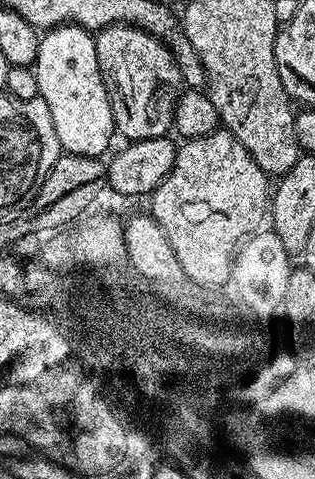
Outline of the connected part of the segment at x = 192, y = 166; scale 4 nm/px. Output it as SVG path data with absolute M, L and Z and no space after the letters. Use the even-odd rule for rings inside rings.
M218 128L212 130L207 136L199 136L182 141L177 147L177 155L175 156L175 164L171 168L171 172L163 180L163 184L159 184L159 188L154 190L151 195L153 207L151 213L154 220L163 228L163 232L167 236L167 240L171 244L171 248L175 252L175 256L179 256L179 264L183 264L183 272L195 284L206 288L218 288L230 281L233 273L233 259L241 243L250 235L255 234L262 229L263 223L266 221L267 211L271 206L271 178L263 172L263 168L259 168L259 164L255 164L255 160L251 160L251 152L247 152L247 148L243 148L243 144L239 144L239 140L235 140L235 136L231 131Z

